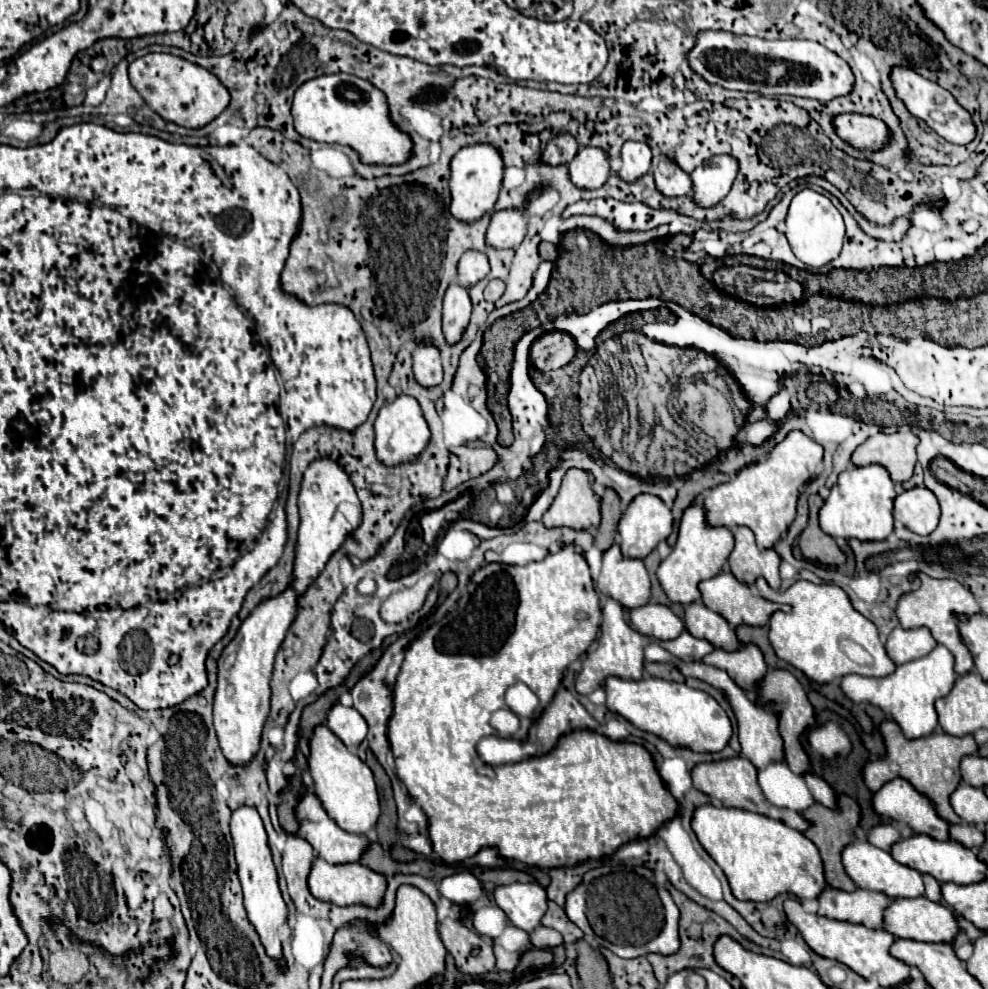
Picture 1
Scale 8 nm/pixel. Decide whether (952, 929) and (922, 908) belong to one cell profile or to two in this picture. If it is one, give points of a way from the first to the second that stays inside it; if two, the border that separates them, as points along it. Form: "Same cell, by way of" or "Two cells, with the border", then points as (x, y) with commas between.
Same cell, by way of (936, 922)

